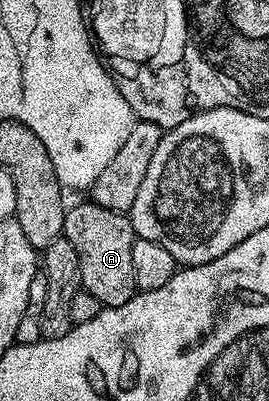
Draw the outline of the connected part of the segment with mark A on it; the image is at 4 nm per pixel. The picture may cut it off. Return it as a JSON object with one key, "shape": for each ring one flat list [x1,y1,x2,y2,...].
{"shape":[[84,199,81,205,76,205,67,210,64,215,64,232,62,234,67,241,74,243,74,251,78,251,78,263,80,264,80,284,94,299,98,299,101,306,113,309,122,307,122,303,136,296,138,290,134,283,134,243,137,236,132,226,131,216,116,213,113,209,107,209,96,205,91,199]]}

